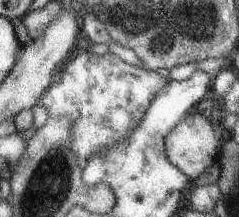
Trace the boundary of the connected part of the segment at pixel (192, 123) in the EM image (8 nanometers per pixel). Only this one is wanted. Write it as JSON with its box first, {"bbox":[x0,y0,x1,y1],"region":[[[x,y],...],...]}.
{"bbox":[166,109,221,182],"region":[[[197,109],[189,112],[166,137],[168,158],[193,182],[217,162],[218,156],[221,155],[221,147],[221,138],[217,137],[213,129],[209,113]]]}

